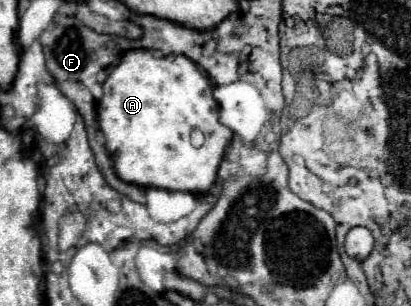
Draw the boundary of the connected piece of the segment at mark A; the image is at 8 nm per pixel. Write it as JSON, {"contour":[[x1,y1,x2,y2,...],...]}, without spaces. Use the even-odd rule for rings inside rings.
{"contour":[[130,50,126,54,122,54,122,60,110,68,110,74,104,82,104,96,102,100,98,102,98,118,100,118,100,130,106,138,106,148,110,150,112,158,114,158,114,170,116,174,128,182,128,184,134,184,134,186,140,186,140,188,162,188,162,190,170,190,170,192,188,192,188,194,204,194,210,190,210,186,216,182,216,174,218,174,218,168,220,168,220,162,224,158,224,152,228,148,228,144,232,142,232,130,226,128,220,120,218,120,218,102,214,100,212,96,212,84,208,82,208,78,198,70,198,66,188,60,186,56,176,56,172,60,168,58,152,58,152,54,148,50],[198,128,204,132,206,136,206,142,202,148,194,148,190,144,190,134,192,130]]}

